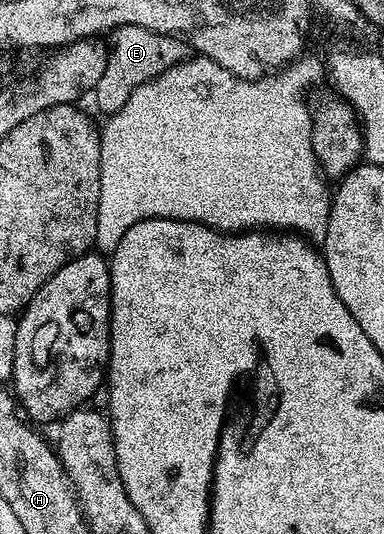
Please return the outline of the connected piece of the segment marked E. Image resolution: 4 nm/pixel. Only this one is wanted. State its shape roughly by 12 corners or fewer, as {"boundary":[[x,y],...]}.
{"boundary":[[145,27],[111,32],[94,92],[105,116],[184,62],[183,39]]}

